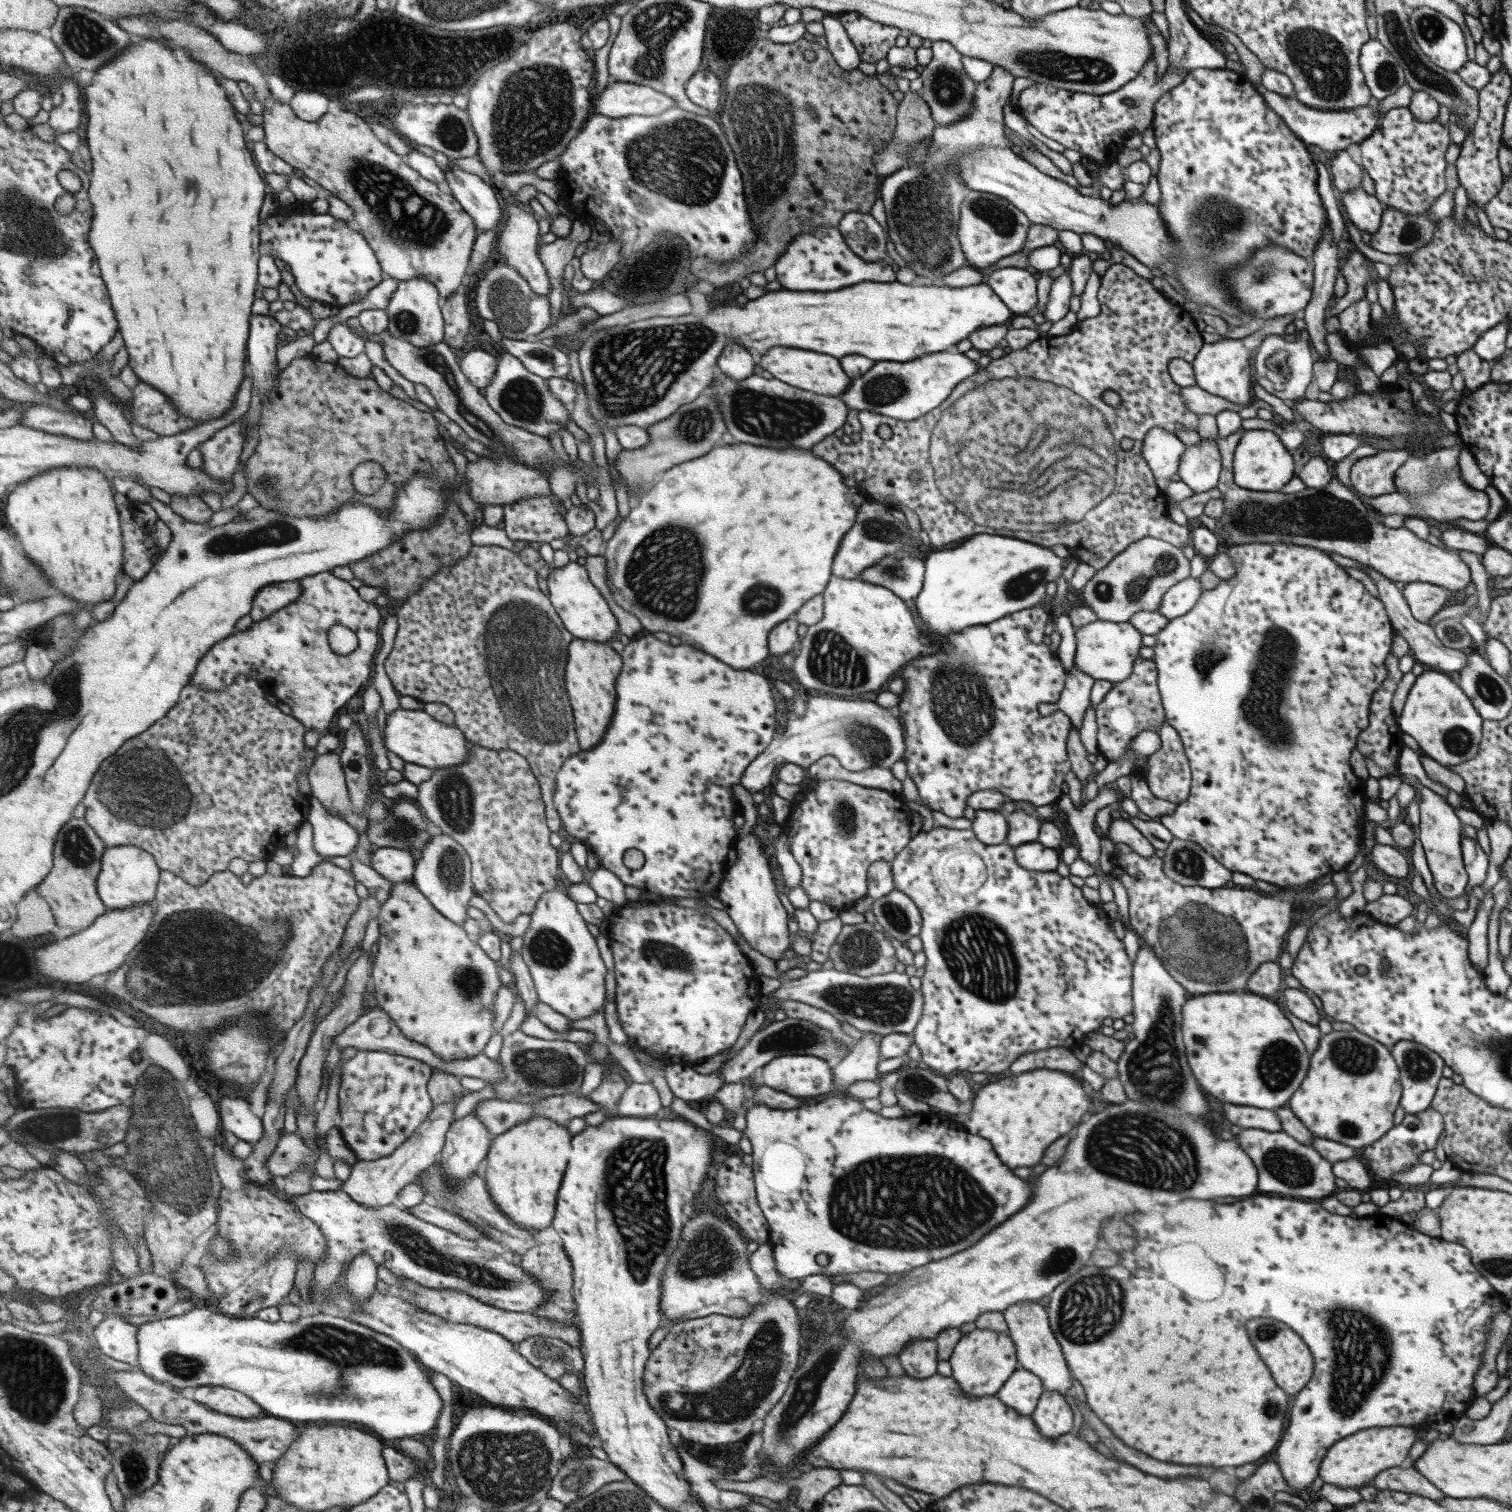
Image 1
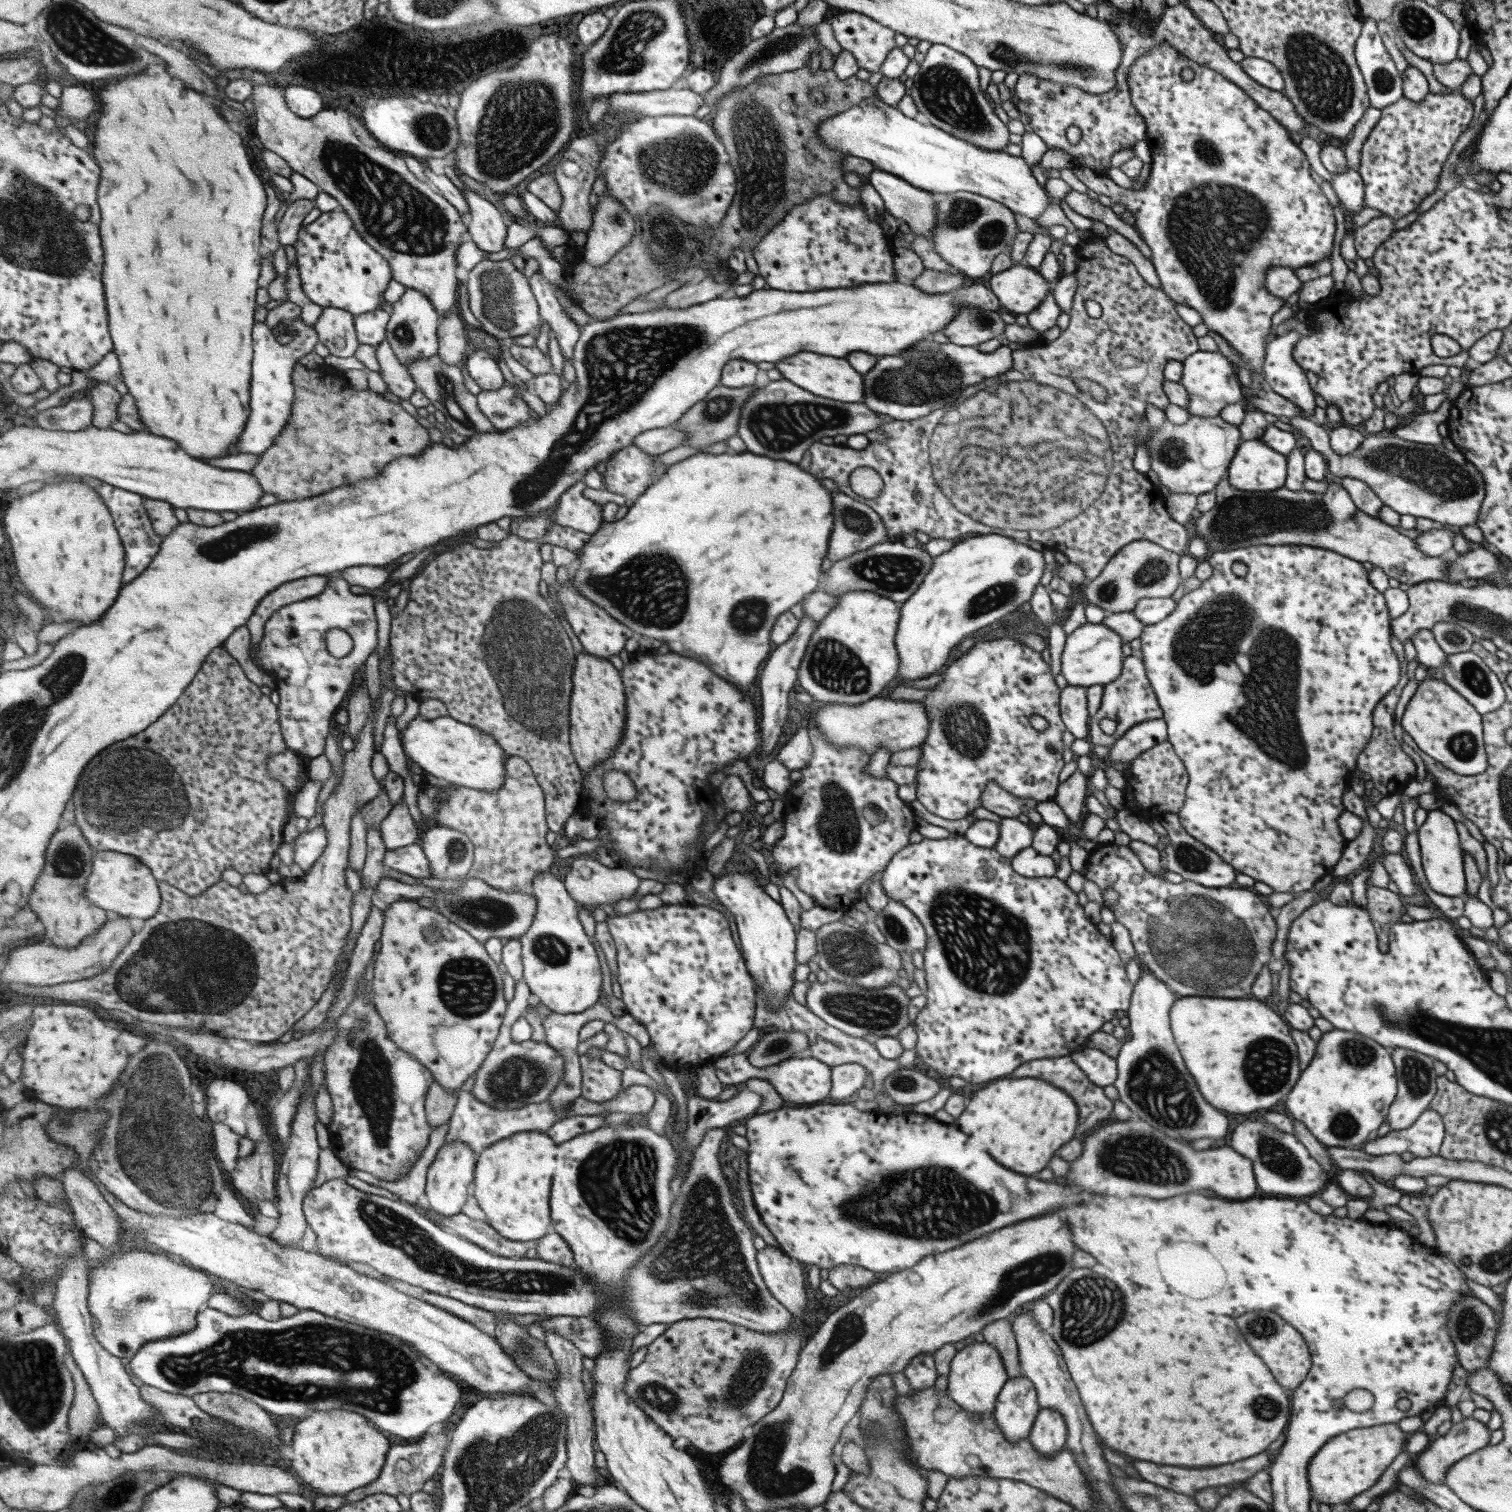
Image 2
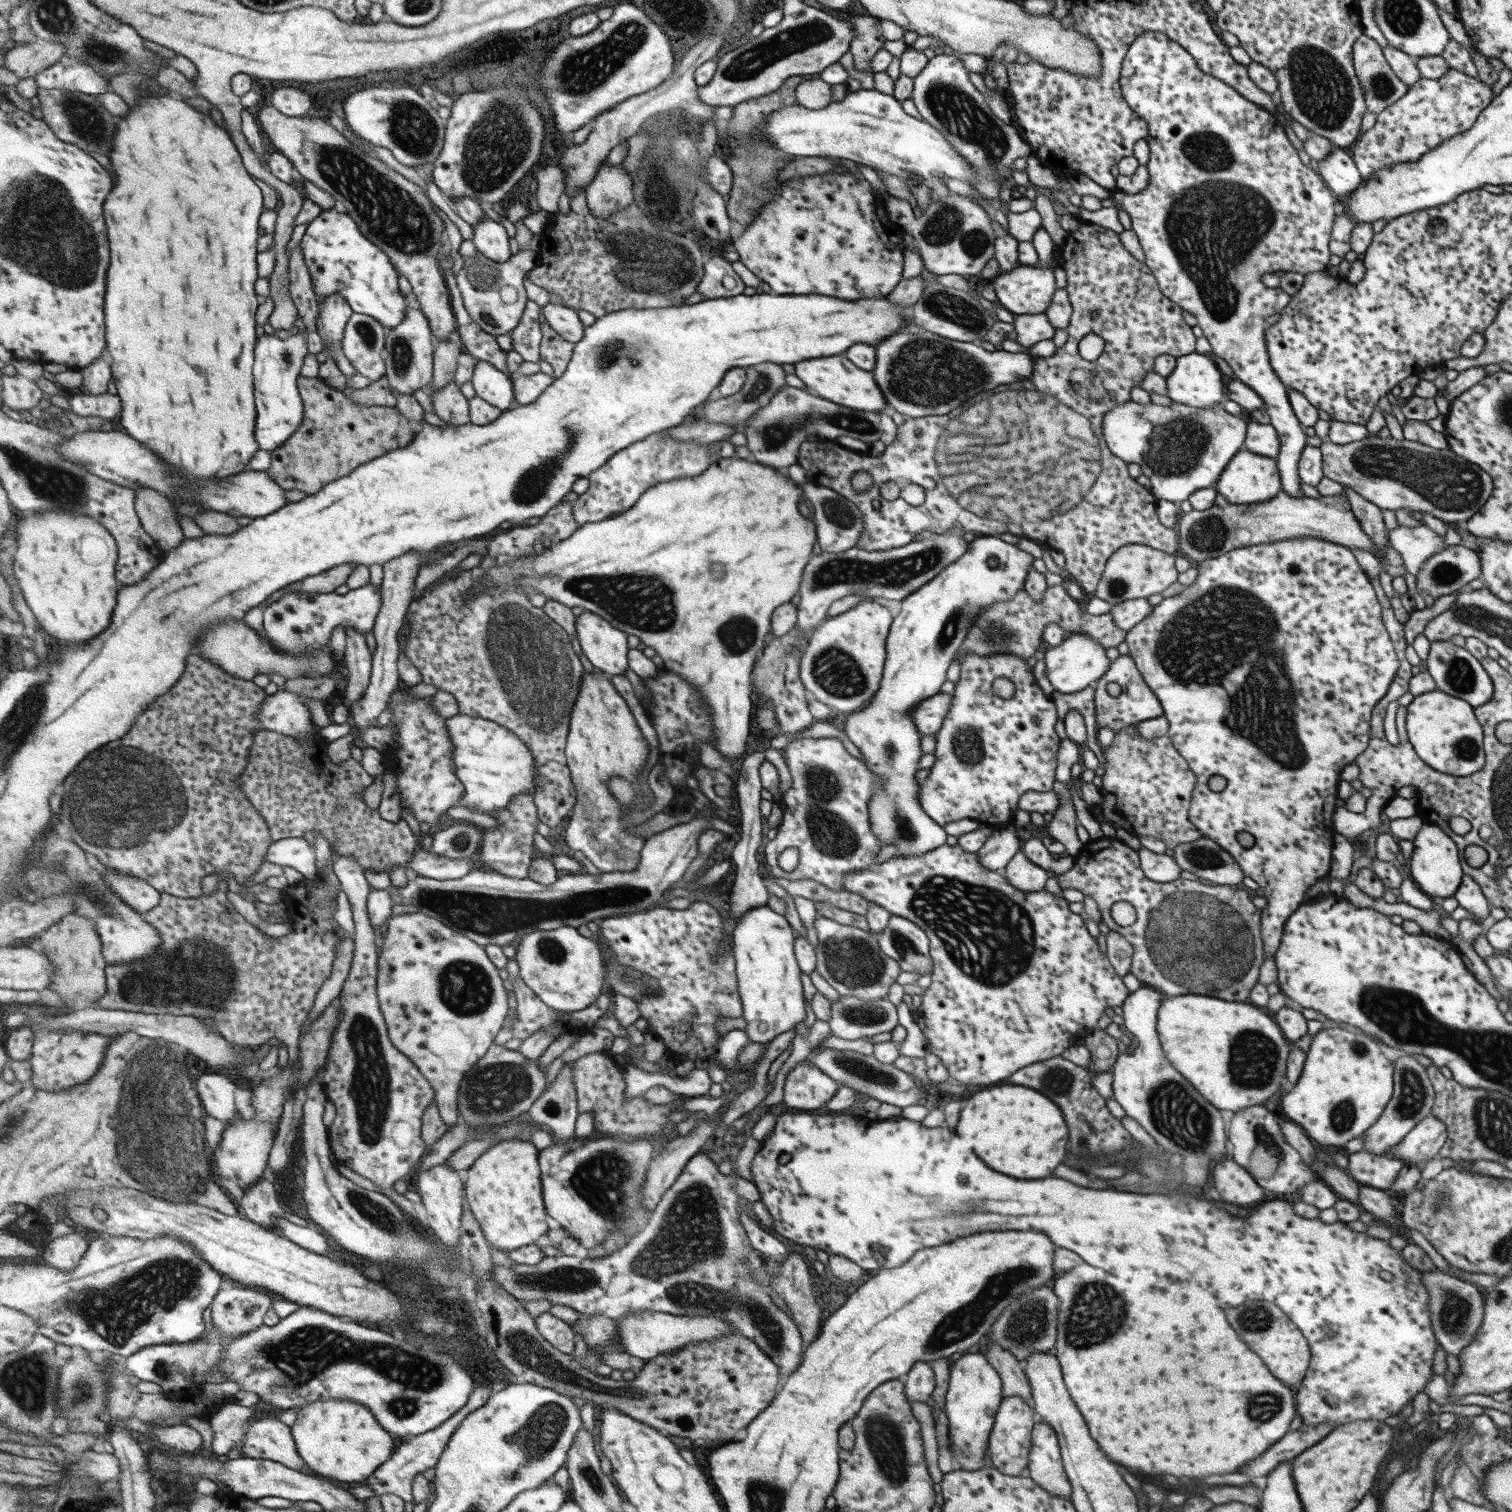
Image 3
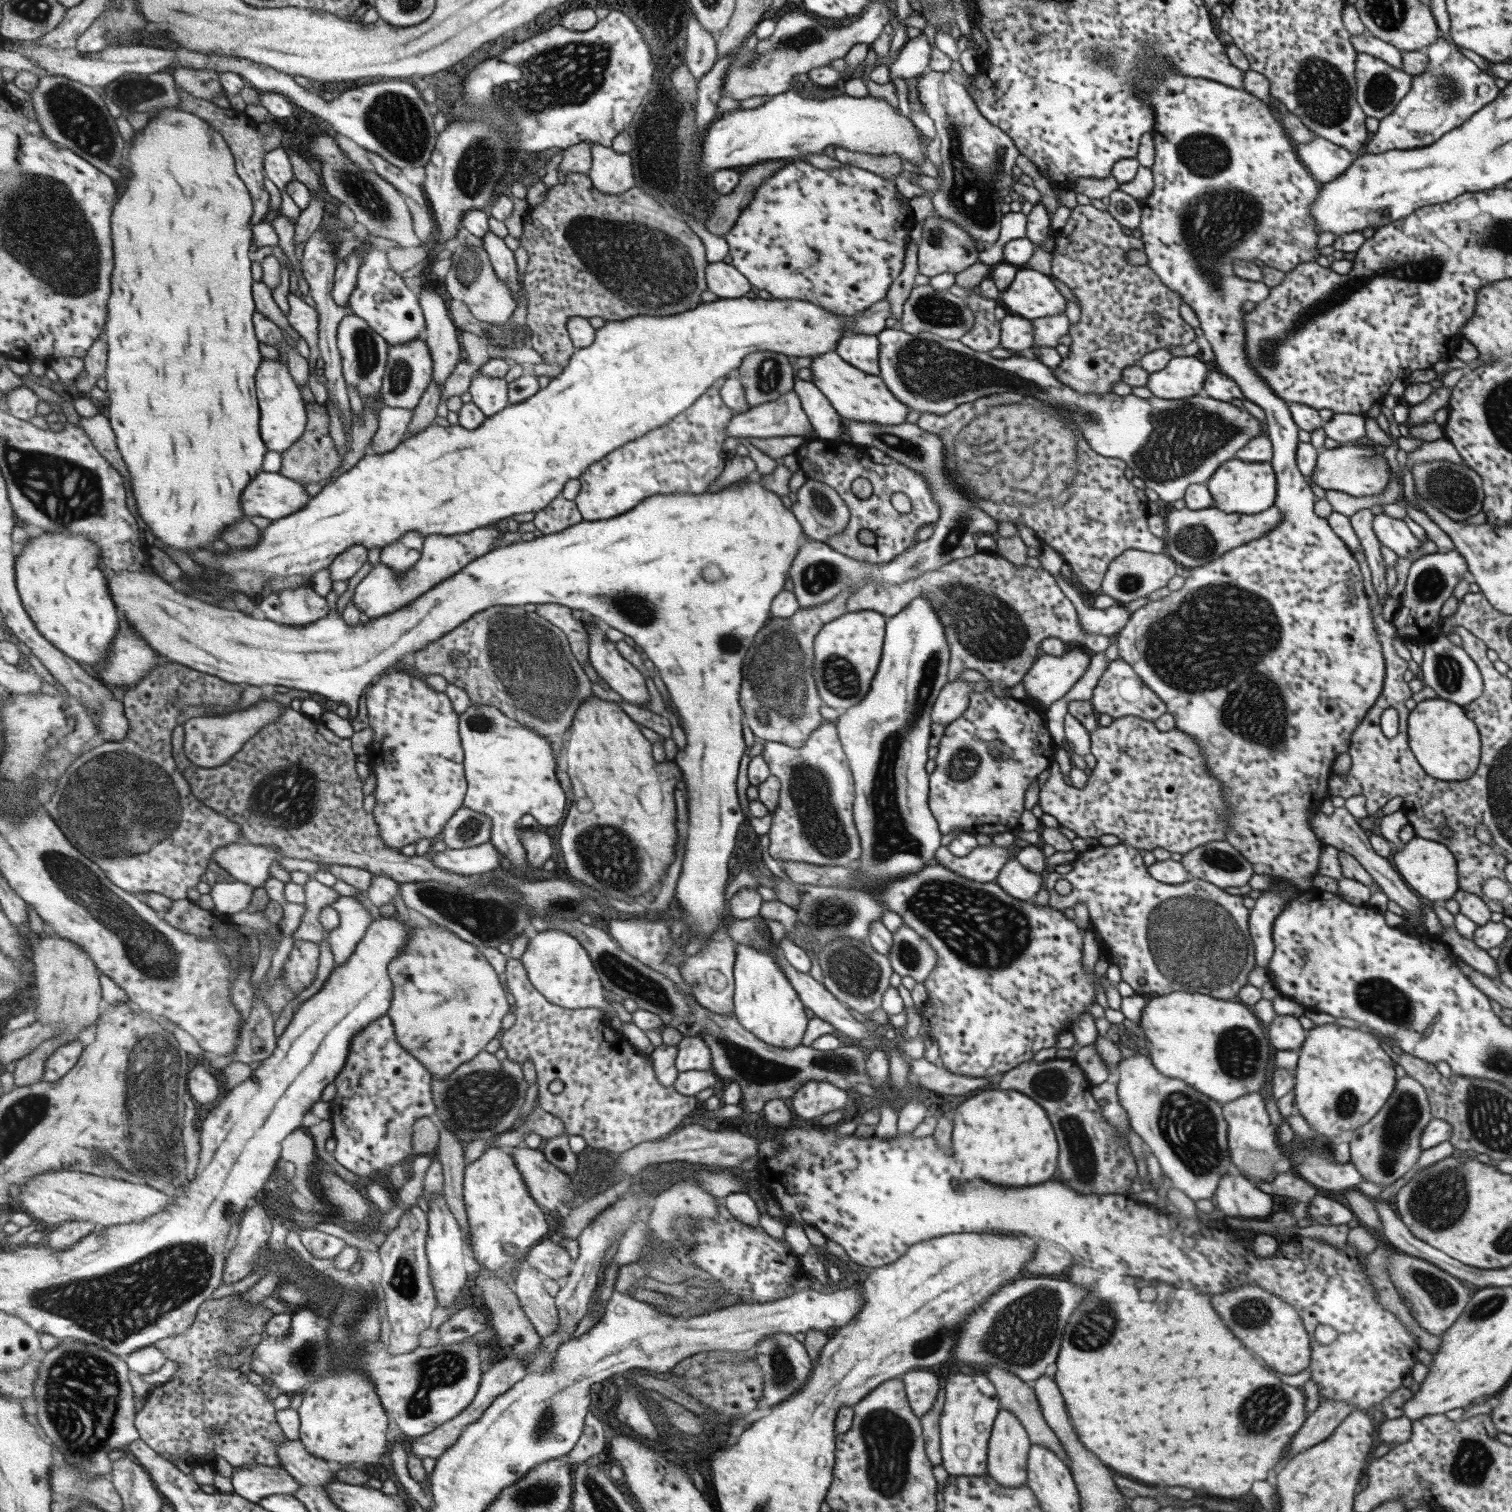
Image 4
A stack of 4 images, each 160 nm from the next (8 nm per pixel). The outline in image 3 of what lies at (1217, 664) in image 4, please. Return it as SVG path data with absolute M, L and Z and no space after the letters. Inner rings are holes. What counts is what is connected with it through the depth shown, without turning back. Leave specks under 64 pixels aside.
M1147 31L1147 33L1143 33L1143 35L1139 35L1138 38L1133 40L1123 57L1119 84L1120 93L1125 103L1135 115L1145 121L1147 127L1145 139L1148 144L1148 163L1145 169L1148 173L1148 182L1147 186L1137 194L1125 194L1113 188L1110 192L1110 200L1113 201L1114 206L1127 211L1130 218L1130 229L1135 232L1144 252L1144 264L1147 265L1147 268L1155 277L1163 296L1166 296L1172 304L1177 305L1181 310L1187 311L1195 317L1196 325L1201 328L1202 335L1211 345L1210 355L1225 360L1233 371L1234 378L1247 385L1263 399L1263 410L1269 416L1269 424L1275 429L1280 444L1274 459L1280 476L1281 492L1295 498L1301 498L1303 495L1299 490L1300 478L1298 477L1297 463L1305 445L1305 433L1299 428L1299 421L1293 414L1286 395L1286 388L1271 368L1264 339L1265 331L1270 325L1266 324L1263 319L1279 314L1279 311L1283 310L1283 306L1287 306L1290 296L1281 290L1267 288L1260 281L1260 276L1276 270L1299 272L1302 275L1318 270L1326 271L1330 255L1328 242L1338 199L1311 168L1303 166L1297 155L1297 150L1289 143L1283 131L1284 128L1273 115L1239 96L1238 92L1227 84L1203 74L1195 66L1193 58L1181 46L1172 42L1171 39L1167 39L1163 34ZM1287 538L1265 545L1228 551L1218 558L1199 562L1196 569L1198 571L1195 581L1183 588L1182 593L1163 599L1154 606L1150 614L1126 630L1124 641L1129 648L1127 656L1133 660L1144 683L1161 705L1162 715L1168 722L1166 735L1194 774L1194 790L1191 792L1188 808L1191 824L1203 838L1211 839L1219 848L1230 854L1242 870L1243 876L1254 880L1266 897L1267 904L1265 908L1260 909L1260 935L1264 958L1273 957L1280 943L1283 923L1301 904L1305 891L1315 884L1315 881L1328 874L1333 843L1332 814L1337 810L1335 800L1339 773L1345 764L1353 762L1354 758L1366 749L1372 710L1386 693L1399 662L1382 623L1380 604L1369 579L1351 551L1343 546L1325 542L1321 538ZM1213 774L1223 776L1226 780L1225 787L1219 793L1211 792L1207 787L1207 779ZM1241 830L1253 836L1251 847L1242 847L1235 839L1237 831Z

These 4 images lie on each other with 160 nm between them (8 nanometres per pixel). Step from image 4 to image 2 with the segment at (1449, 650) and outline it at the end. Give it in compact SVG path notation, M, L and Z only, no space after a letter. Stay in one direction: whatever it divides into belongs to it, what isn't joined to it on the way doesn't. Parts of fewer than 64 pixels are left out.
M1470 651L1445 656L1439 670L1443 672L1445 684L1456 690L1480 715L1497 710L1506 701L1495 673Z

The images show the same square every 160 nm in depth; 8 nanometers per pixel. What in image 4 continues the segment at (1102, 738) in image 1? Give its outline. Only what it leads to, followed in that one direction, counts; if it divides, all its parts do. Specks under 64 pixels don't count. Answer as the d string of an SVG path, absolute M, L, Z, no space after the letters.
M1123 660L1110 661L1103 673L1097 679L1090 698L1091 706L1097 714L1107 714L1113 718L1123 716L1142 718L1154 721L1166 712L1164 702L1133 672Z

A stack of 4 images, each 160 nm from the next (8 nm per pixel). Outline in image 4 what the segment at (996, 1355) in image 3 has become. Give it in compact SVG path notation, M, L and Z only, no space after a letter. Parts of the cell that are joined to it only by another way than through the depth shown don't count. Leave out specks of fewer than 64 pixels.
M998 1366L988 1367L986 1377L991 1381L1000 1402L1000 1409L1012 1412L1023 1425L1031 1444L1044 1446L1054 1452L1067 1466L1068 1458L1059 1439L1042 1417L1034 1389Z

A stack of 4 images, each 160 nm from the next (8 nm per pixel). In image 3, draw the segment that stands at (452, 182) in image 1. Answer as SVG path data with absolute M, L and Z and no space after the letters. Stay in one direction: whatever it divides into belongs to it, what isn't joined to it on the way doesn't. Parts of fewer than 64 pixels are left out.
M489 212L473 226L472 242L479 255L504 263L511 255L511 242L505 226L489 216Z

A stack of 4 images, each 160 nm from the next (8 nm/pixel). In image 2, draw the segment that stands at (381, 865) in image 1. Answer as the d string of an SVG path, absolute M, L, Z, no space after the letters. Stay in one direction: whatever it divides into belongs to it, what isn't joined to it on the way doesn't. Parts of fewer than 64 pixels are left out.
M412 844L388 850L385 857L387 868L392 868L414 878L433 877L430 864L422 845Z

